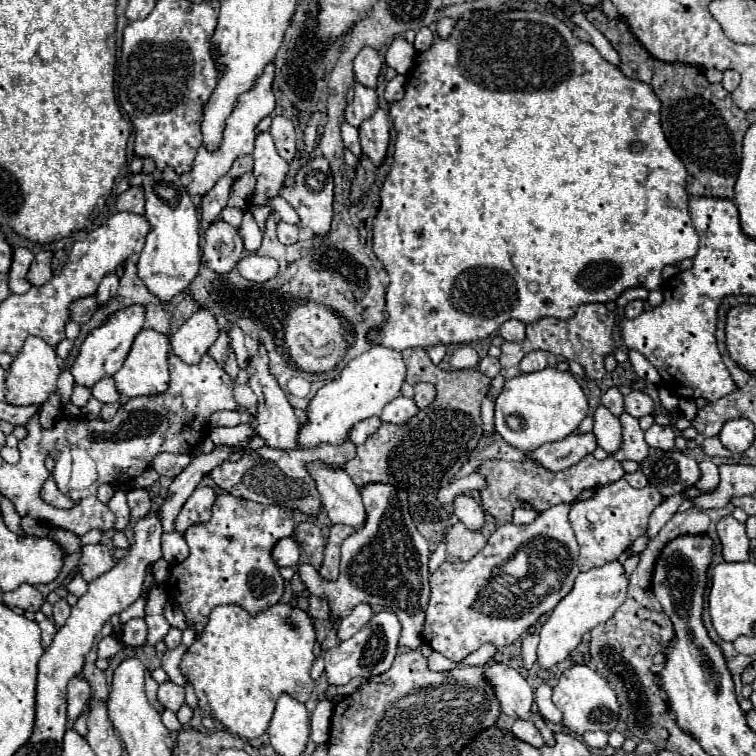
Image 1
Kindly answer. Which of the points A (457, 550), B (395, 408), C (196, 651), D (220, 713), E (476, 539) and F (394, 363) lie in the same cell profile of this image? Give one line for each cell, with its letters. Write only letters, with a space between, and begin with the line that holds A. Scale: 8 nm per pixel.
A E
B
C D
F

